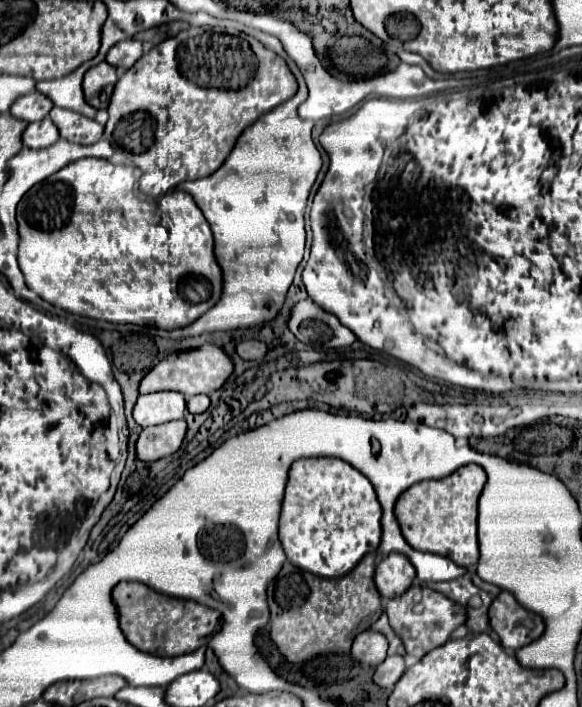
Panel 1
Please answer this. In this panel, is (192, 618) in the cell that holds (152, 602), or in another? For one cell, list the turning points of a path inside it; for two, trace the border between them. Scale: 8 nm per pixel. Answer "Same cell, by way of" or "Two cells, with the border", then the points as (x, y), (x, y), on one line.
Same cell, by way of (177, 626)

